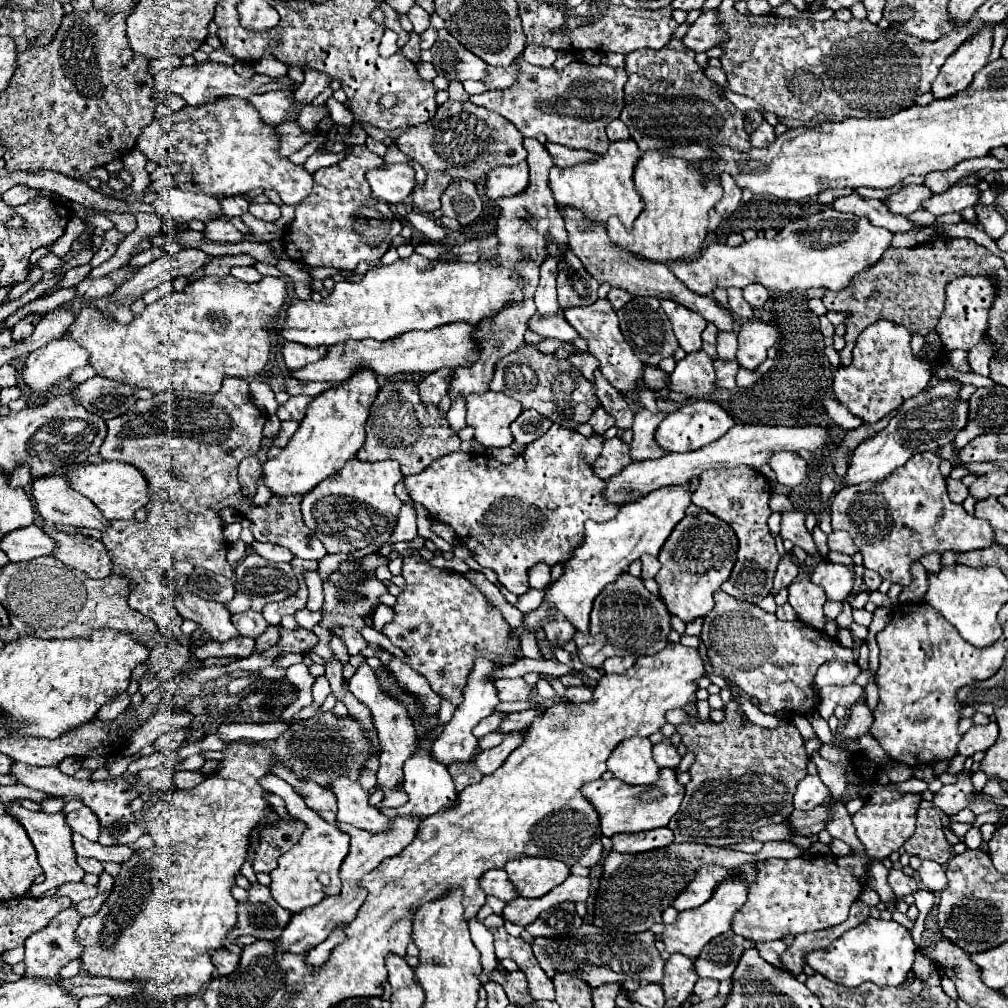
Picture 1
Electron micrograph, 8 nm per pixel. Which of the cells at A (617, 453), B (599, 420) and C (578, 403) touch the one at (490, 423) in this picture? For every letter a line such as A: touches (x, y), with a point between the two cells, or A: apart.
A: apart
B: apart
C: touches (509, 396)

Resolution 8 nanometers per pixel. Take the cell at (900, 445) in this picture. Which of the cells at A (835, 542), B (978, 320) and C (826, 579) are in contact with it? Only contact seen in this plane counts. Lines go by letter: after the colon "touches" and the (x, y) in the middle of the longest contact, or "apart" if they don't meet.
A: apart
B: apart
C: apart

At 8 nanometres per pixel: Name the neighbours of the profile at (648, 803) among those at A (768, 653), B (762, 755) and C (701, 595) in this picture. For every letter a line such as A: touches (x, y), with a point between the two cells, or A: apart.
A: apart
B: touches (679, 807)
C: apart

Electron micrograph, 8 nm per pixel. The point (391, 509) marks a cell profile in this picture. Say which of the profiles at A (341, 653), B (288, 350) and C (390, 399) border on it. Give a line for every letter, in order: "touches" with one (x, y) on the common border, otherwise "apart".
A: apart
B: apart
C: touches (384, 459)

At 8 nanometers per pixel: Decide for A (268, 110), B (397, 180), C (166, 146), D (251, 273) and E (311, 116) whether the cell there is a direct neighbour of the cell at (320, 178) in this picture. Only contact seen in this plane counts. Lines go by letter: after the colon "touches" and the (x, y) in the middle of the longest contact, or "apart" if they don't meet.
A: apart
B: touches (370, 187)
C: touches (309, 192)
D: apart
E: apart

